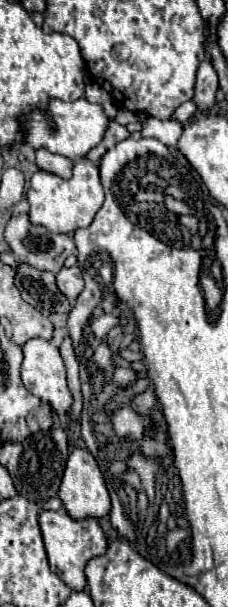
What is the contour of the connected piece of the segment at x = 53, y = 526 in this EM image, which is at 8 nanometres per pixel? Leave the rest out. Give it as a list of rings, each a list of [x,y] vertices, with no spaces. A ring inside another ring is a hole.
[[[45,510],[39,516],[41,532],[43,532],[43,542],[45,550],[49,556],[49,566],[57,576],[65,576],[65,584],[71,590],[85,590],[87,578],[85,578],[85,566],[91,558],[105,554],[107,550],[107,536],[99,522],[95,518],[85,518],[85,520],[71,520],[69,514],[65,512],[53,512]]]

